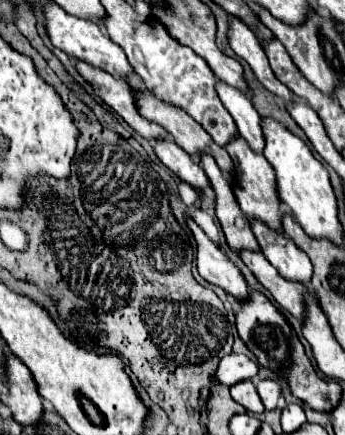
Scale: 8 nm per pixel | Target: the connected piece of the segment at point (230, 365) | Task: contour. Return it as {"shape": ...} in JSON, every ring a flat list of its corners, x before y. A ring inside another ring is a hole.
{"shape":[[227,355,221,359,219,369,217,369,217,381,223,385,235,385,241,381,251,381,255,379,259,371,259,365,255,361,251,361,247,355]]}

